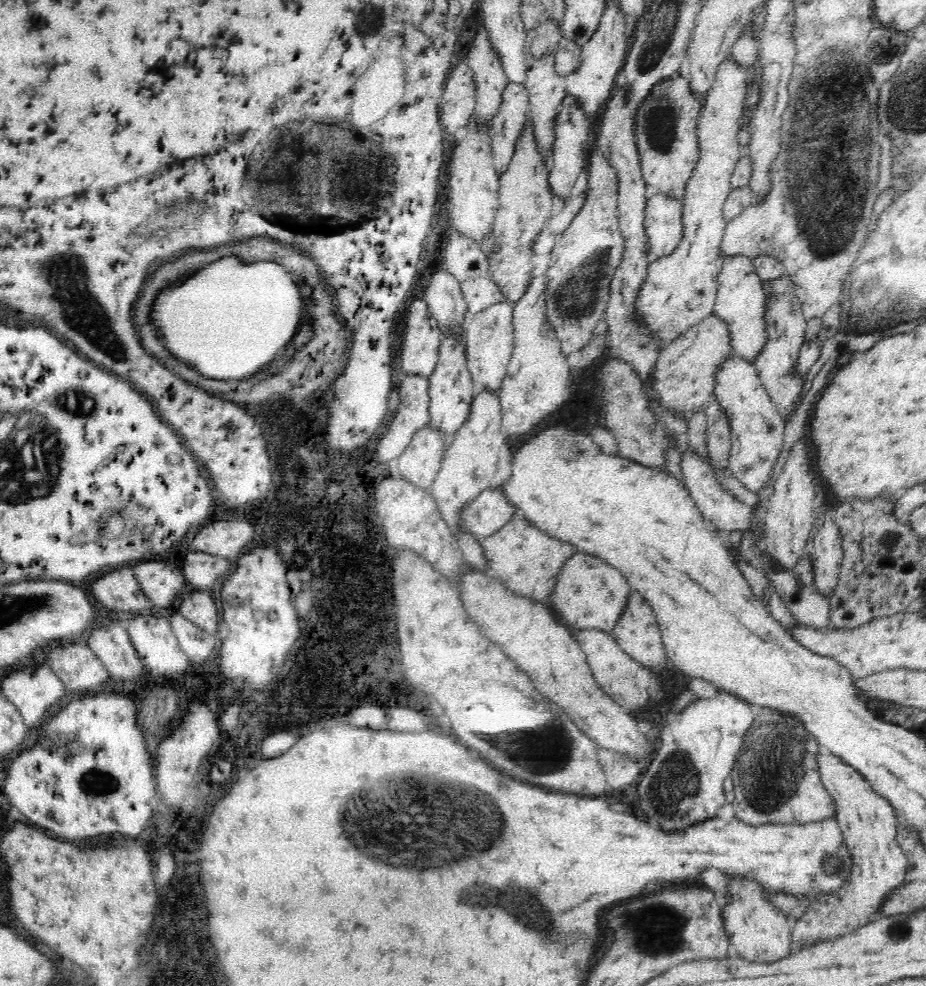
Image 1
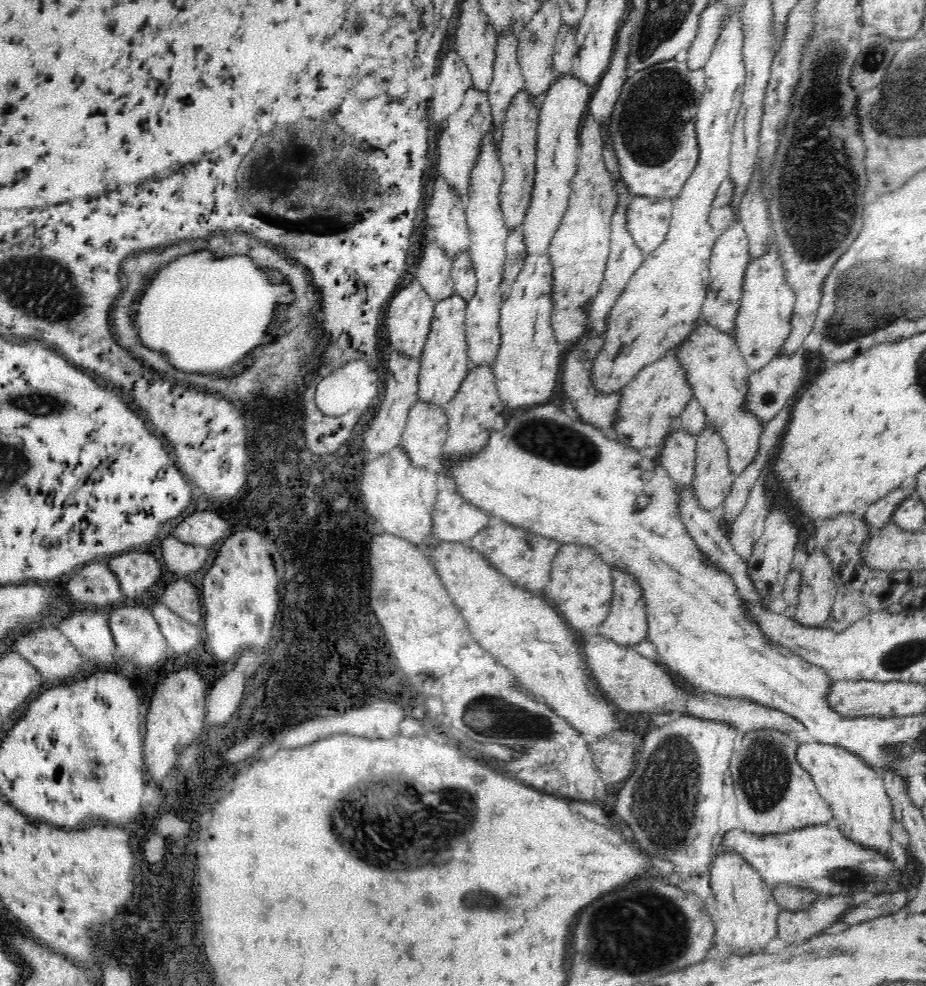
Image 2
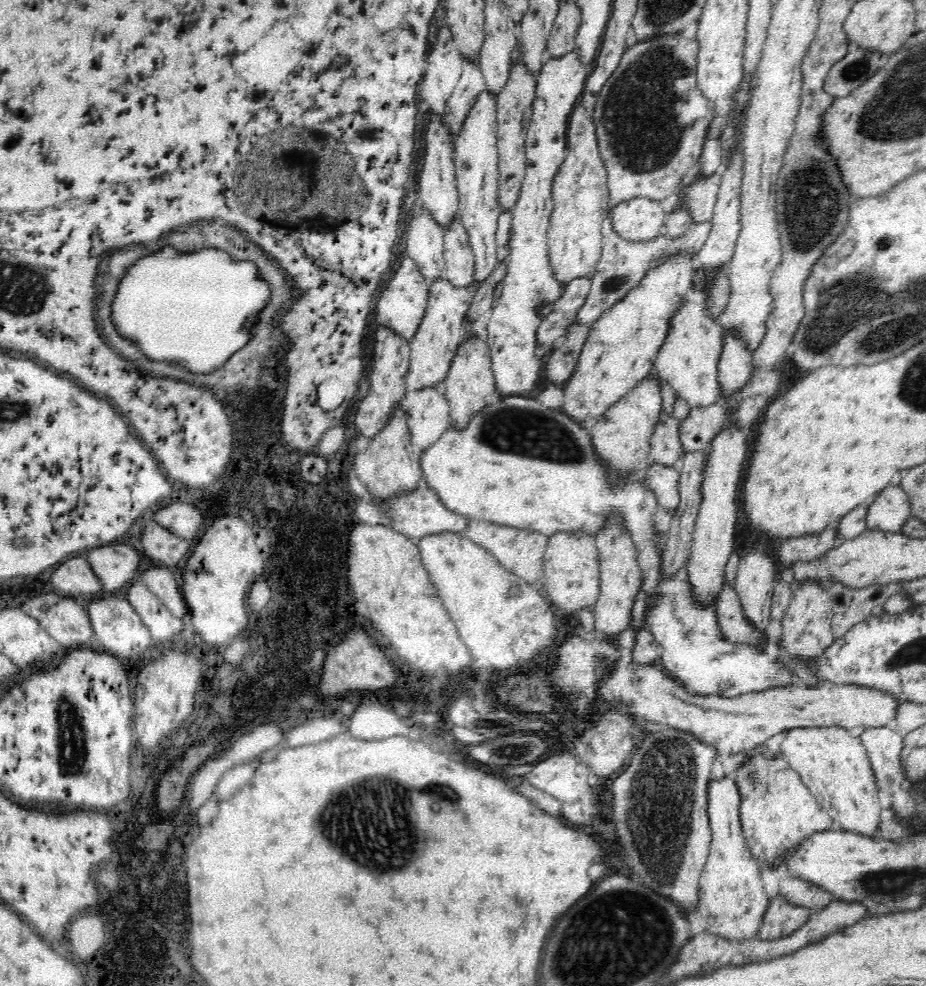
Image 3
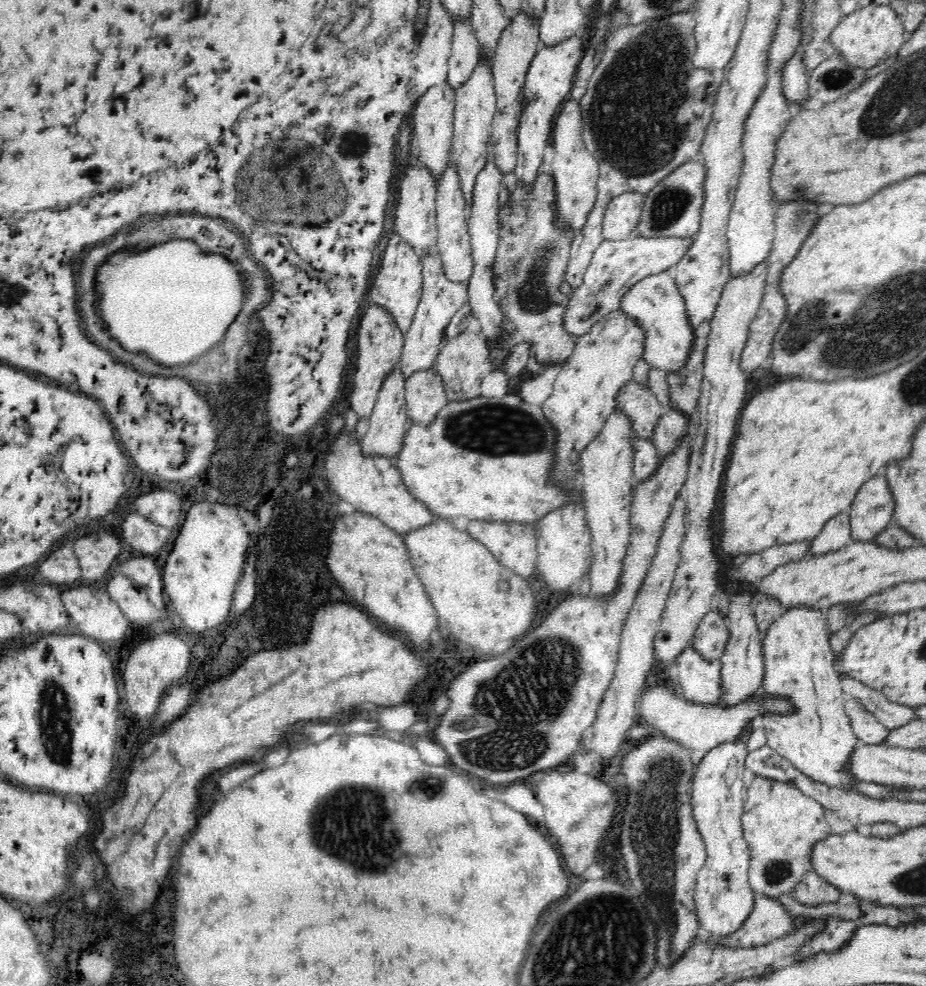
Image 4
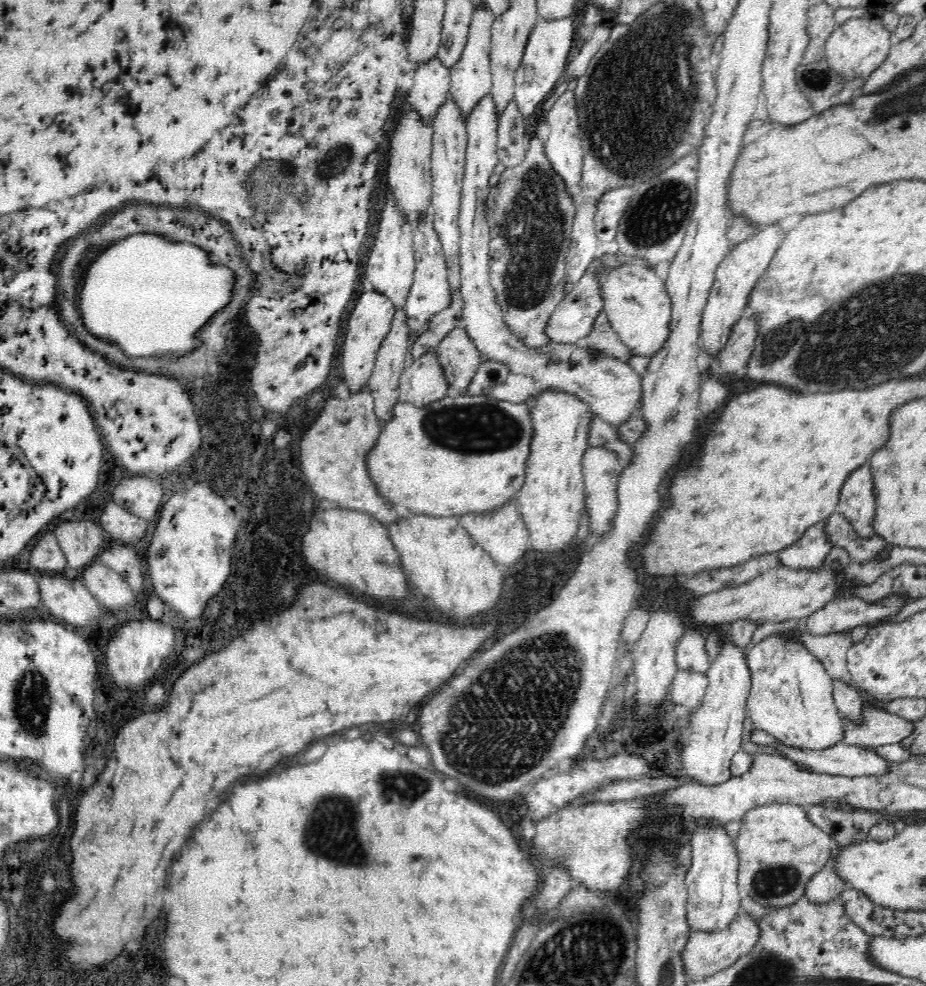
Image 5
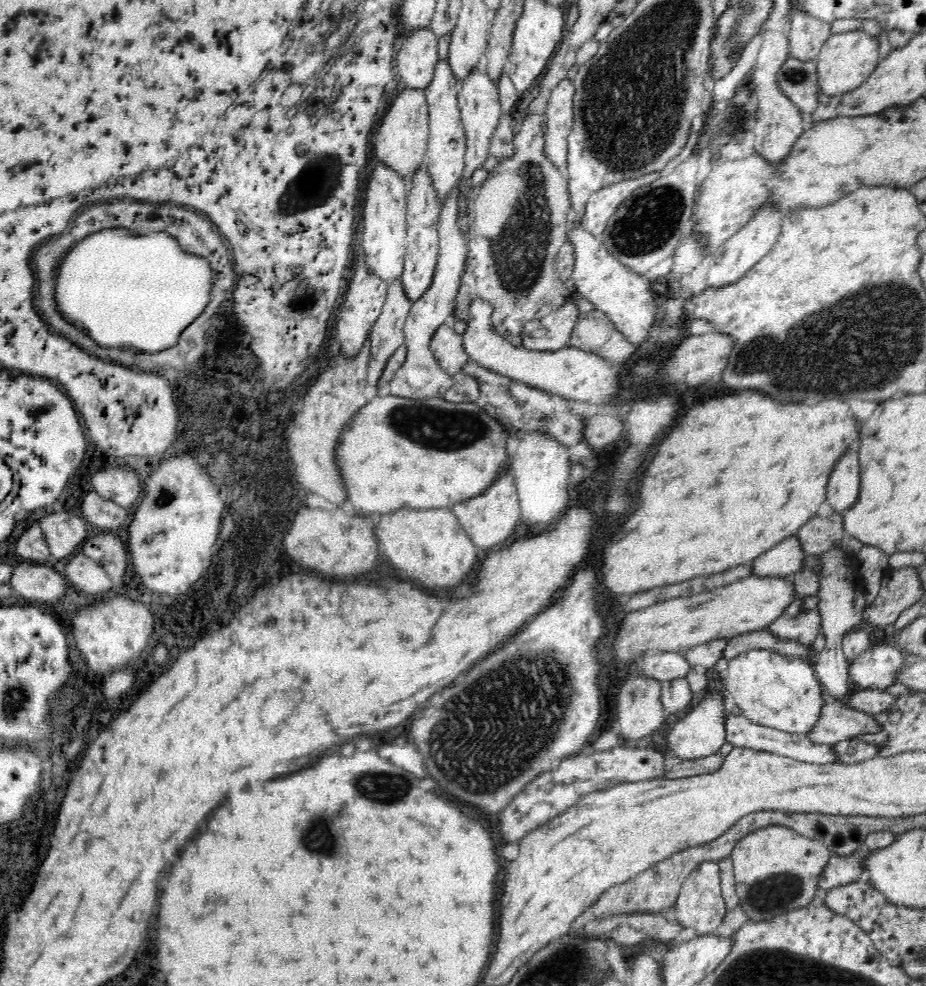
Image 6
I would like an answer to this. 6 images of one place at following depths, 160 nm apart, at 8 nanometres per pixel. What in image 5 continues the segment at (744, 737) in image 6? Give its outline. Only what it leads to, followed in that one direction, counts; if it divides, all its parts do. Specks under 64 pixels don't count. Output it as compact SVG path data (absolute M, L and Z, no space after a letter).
M757 728L753 731L751 741L760 746L775 746L784 752L788 759L798 764L809 766L812 772L830 774L832 776L848 776L854 778L854 776L886 774L891 764L891 762L887 762L882 756L879 756L879 754L874 751L874 747L863 747L840 742L834 746L830 746L830 748L824 748L824 750L800 750L797 746L784 746L767 732L758 730Z

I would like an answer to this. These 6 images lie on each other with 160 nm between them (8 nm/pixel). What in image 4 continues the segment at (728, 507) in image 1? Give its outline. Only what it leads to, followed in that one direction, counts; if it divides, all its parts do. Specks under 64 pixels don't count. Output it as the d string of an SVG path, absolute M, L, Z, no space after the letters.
M630 380L616 394L616 409L624 411L631 418L632 431L636 437L650 441L661 420L662 404L648 386Z

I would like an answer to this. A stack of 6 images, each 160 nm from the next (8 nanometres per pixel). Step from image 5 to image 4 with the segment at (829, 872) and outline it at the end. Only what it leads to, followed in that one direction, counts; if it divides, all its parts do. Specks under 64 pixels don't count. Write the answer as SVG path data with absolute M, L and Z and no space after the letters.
M810 870L795 886L792 896L797 902L807 906L818 906L837 902L841 891L826 882L819 874Z

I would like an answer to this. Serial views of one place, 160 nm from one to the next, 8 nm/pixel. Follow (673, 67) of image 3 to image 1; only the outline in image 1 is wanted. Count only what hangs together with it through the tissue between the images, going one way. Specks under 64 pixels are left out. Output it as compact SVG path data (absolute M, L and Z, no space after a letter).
M680 74L658 82L652 94L634 109L634 134L641 159L645 186L650 192L660 192L681 200L686 181L700 158L697 122L703 106L702 98L691 91L690 81Z

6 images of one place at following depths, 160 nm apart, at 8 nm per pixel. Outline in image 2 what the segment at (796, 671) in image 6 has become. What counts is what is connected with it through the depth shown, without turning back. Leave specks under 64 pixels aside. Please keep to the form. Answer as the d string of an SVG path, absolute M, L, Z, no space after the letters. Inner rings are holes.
M820 549L808 552L801 571L800 596L790 611L792 618L801 626L826 628L836 595L830 557ZM820 742L800 744L796 748L796 761L810 773L818 793L832 811L834 824L843 834L862 846L890 856L894 818L892 801L884 788L881 774L844 747Z

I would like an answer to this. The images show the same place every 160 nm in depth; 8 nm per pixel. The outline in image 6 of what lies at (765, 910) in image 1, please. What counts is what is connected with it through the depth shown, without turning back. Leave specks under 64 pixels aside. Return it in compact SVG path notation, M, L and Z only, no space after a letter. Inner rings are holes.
M722 692L706 694L701 701L696 701L695 707L686 713L679 722L676 722L670 730L668 746L674 752L674 756L684 760L695 760L716 754L722 744L726 742L724 737L724 698ZM718 861L701 862L688 878L684 879L674 904L674 917L682 927L694 928L698 935L710 935L723 923L726 904L720 888L720 865Z

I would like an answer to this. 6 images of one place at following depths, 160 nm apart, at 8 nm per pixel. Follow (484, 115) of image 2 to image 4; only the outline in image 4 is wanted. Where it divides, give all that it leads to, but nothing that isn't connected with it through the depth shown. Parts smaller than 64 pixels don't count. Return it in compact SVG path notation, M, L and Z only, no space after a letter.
M470 18L453 20L452 56L448 58L447 83L458 90L474 72L478 64L479 42L475 37Z

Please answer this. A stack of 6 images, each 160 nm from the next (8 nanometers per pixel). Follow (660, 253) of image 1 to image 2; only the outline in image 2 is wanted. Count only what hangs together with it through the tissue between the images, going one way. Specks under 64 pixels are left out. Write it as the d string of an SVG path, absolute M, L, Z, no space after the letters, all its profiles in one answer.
M636 195L627 205L626 227L634 243L650 254L664 242L673 214L671 199Z

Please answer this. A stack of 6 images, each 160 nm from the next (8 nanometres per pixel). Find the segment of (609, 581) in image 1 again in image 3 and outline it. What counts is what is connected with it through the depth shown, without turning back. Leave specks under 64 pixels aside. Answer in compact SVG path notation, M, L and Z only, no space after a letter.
M557 532L548 537L543 556L542 592L545 597L566 614L576 614L582 608L594 609L600 596L600 559L594 537L585 532Z

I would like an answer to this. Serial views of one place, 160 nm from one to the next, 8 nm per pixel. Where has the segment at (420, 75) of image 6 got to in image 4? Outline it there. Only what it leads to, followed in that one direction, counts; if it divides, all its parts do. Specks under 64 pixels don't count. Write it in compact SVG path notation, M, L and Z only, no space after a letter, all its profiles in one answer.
M445 81L428 88L413 104L411 115L415 135L411 138L411 151L432 173L435 184L438 184L442 172L449 168L451 162L455 96L455 90Z

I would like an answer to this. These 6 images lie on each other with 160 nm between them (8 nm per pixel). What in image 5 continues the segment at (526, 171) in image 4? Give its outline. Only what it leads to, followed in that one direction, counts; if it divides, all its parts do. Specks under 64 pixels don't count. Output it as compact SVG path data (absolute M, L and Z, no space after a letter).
M572 18L560 20L539 19L526 42L524 54L520 66L514 74L514 101L517 103L520 114L528 125L540 110L541 103L552 94L554 90L560 90L563 76L570 68L572 51L575 47L577 36L574 33L575 23Z

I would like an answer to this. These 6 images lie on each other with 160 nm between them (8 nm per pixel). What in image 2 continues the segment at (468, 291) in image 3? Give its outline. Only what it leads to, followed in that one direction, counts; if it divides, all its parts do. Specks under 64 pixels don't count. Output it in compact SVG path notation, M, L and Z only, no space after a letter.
M452 294L440 302L434 303L434 314L430 322L430 332L424 344L424 352L420 356L420 372L418 378L418 396L422 402L442 406L454 398L468 370L472 368L467 355L465 333L465 316L467 302L458 294Z

